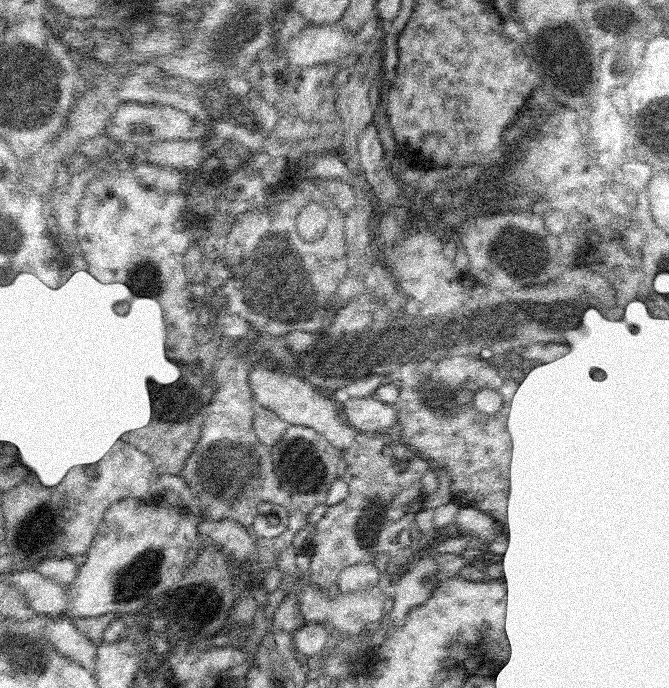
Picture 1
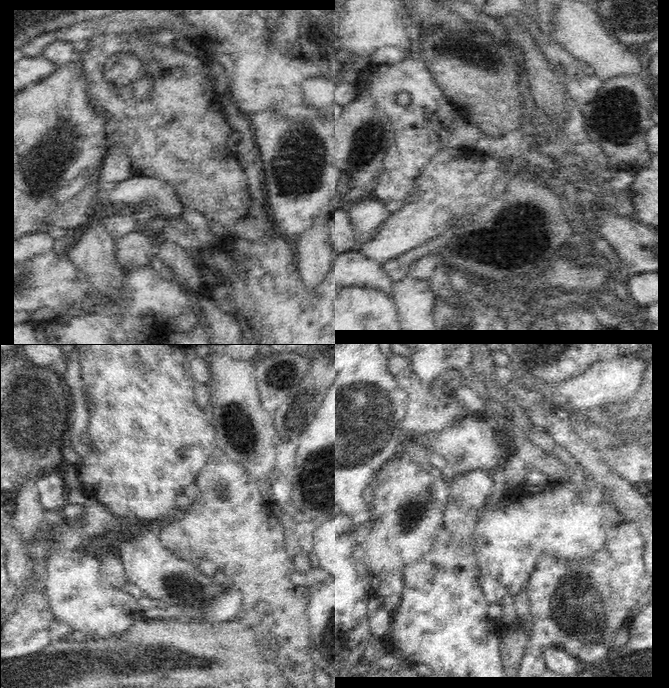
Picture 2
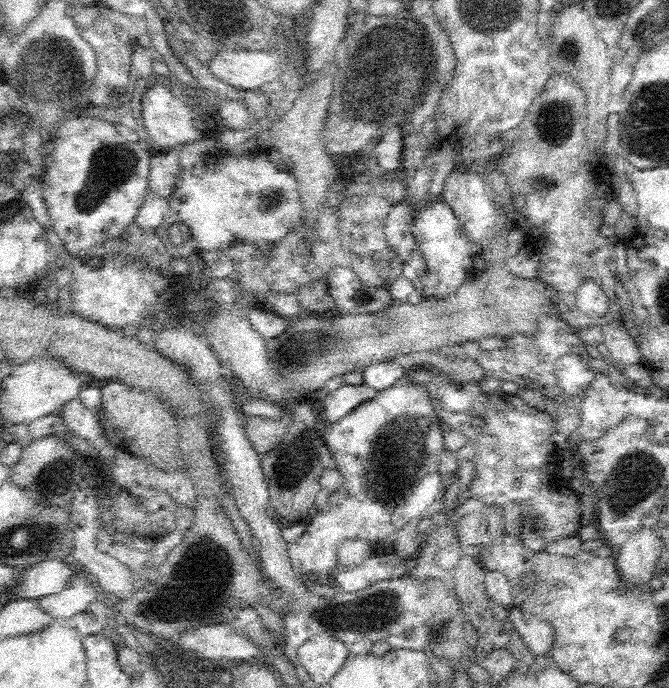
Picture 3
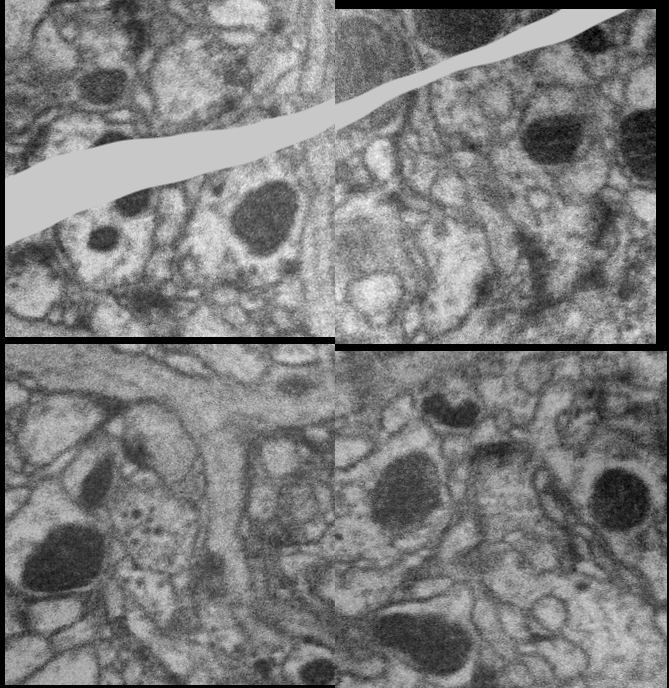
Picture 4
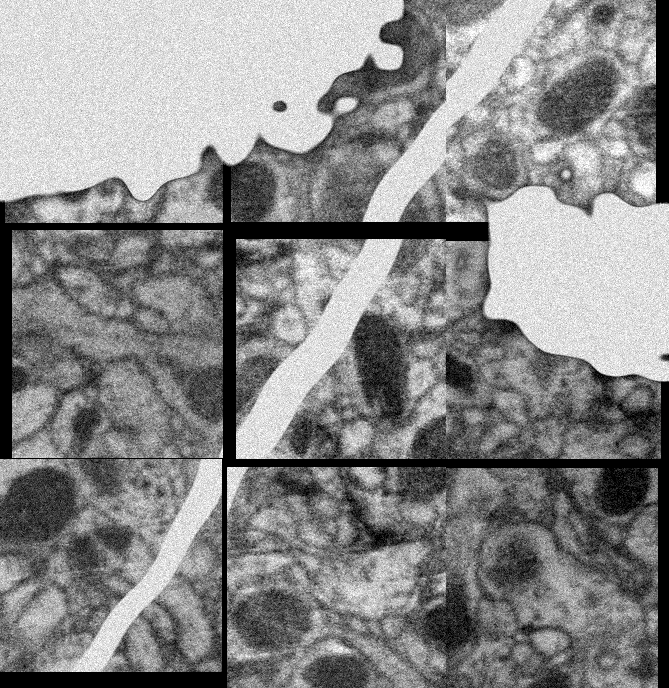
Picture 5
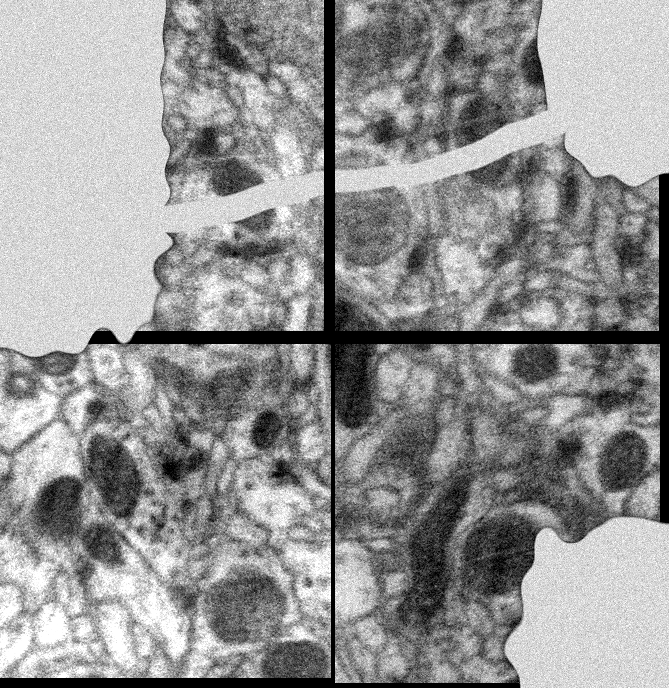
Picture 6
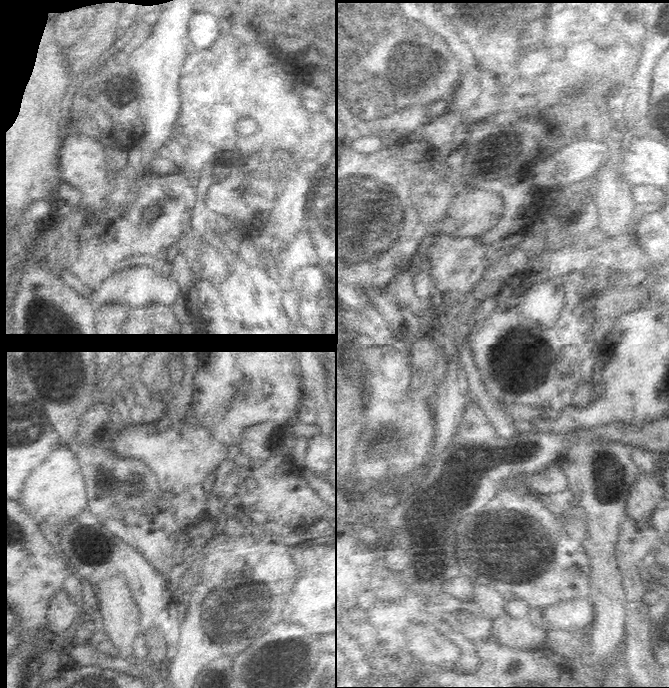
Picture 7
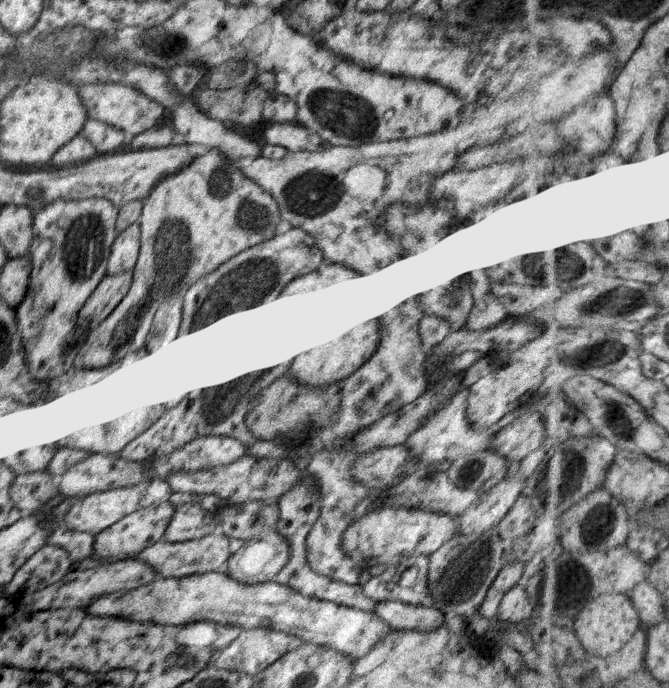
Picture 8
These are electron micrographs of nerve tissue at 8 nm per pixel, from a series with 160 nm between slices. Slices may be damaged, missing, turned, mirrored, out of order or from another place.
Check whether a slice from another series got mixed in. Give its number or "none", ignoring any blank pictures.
8

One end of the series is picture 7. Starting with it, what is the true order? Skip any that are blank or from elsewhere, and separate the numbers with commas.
7, 6, 5, 4, 3, 2, 1

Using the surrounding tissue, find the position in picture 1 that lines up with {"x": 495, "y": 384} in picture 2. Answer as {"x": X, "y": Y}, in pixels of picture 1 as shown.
{"x": 200, "y": 52}

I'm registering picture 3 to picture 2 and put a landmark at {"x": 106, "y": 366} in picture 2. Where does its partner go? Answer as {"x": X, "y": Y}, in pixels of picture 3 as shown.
{"x": 456, "y": 15}

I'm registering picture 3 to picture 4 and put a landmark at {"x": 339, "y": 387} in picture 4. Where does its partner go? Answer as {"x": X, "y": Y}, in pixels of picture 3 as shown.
{"x": 328, "y": 346}

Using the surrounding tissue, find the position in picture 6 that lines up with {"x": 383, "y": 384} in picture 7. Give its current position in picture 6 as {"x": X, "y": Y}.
{"x": 381, "y": 391}

